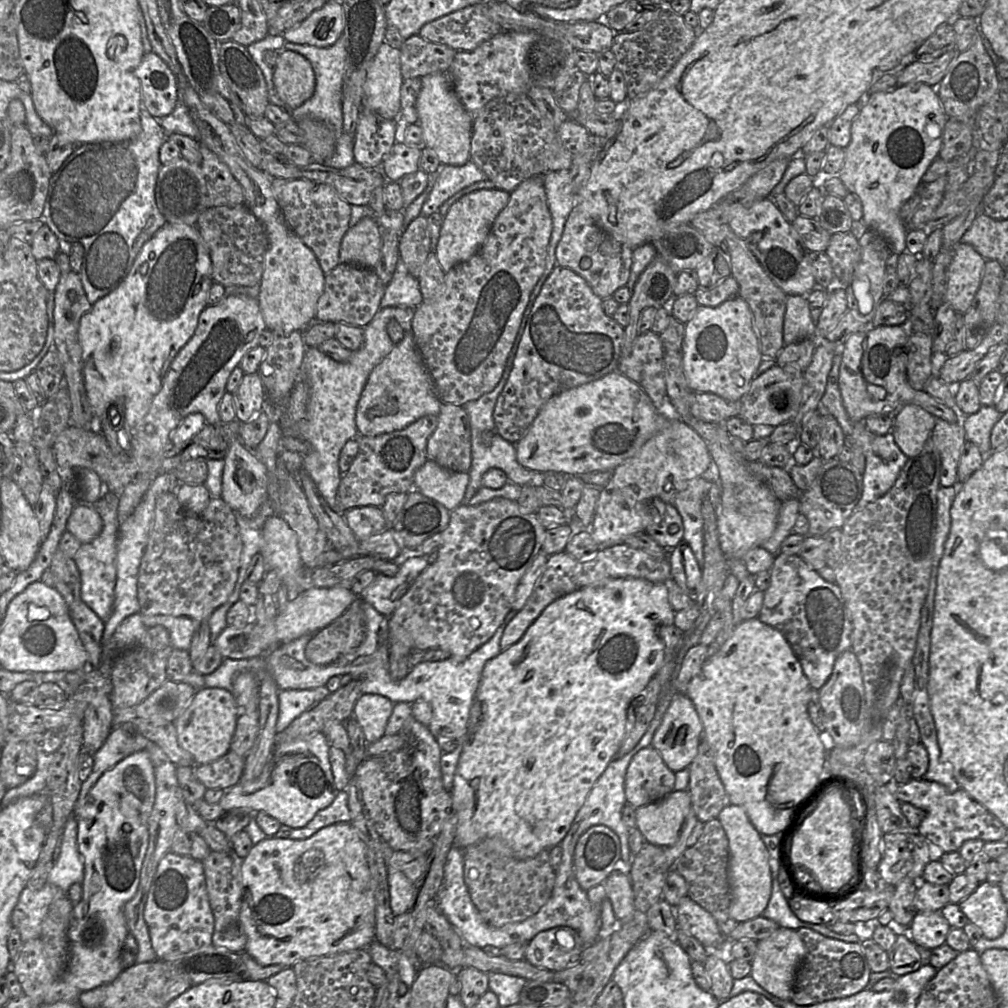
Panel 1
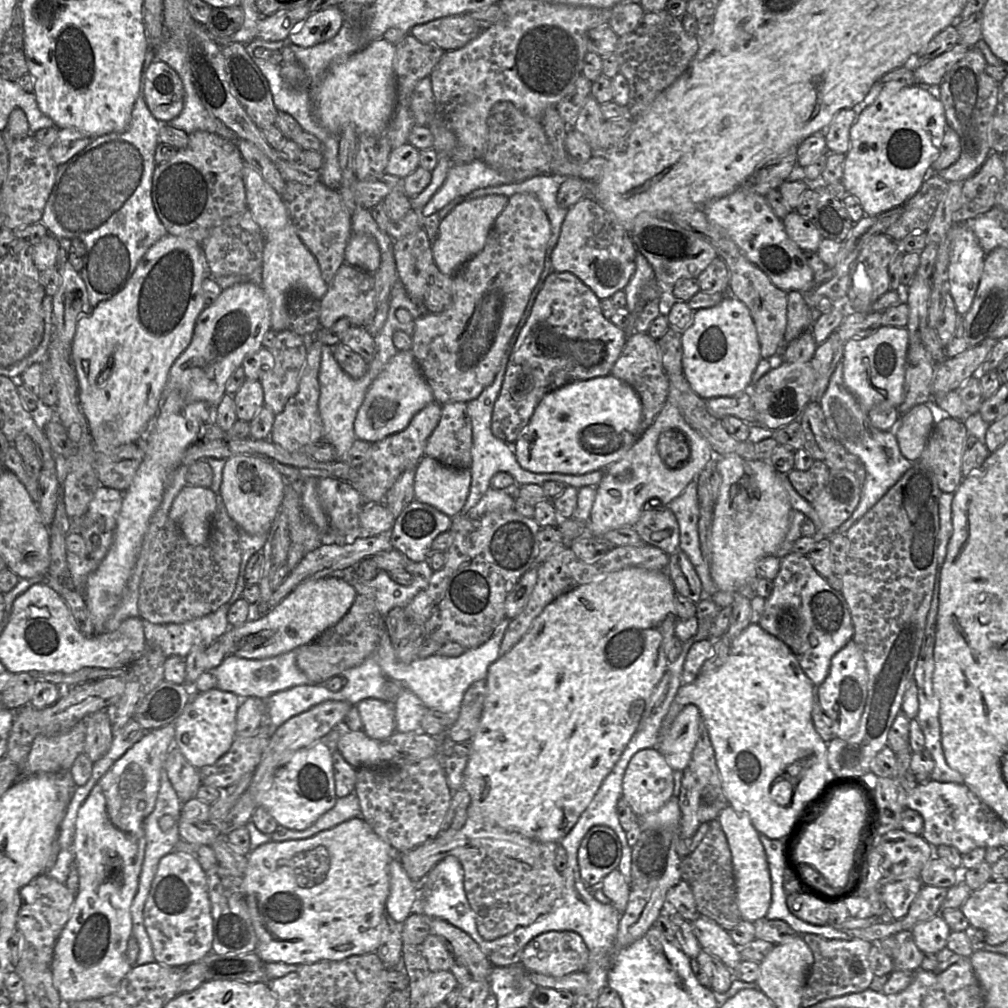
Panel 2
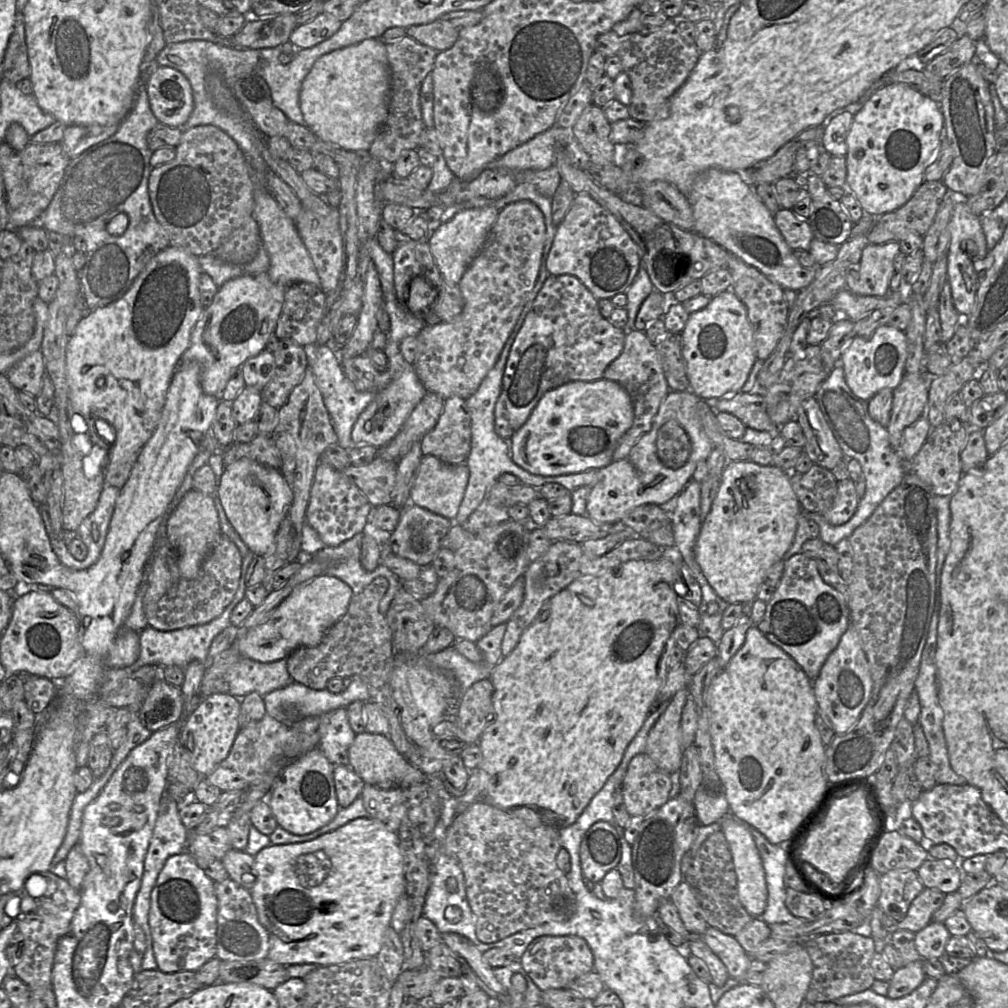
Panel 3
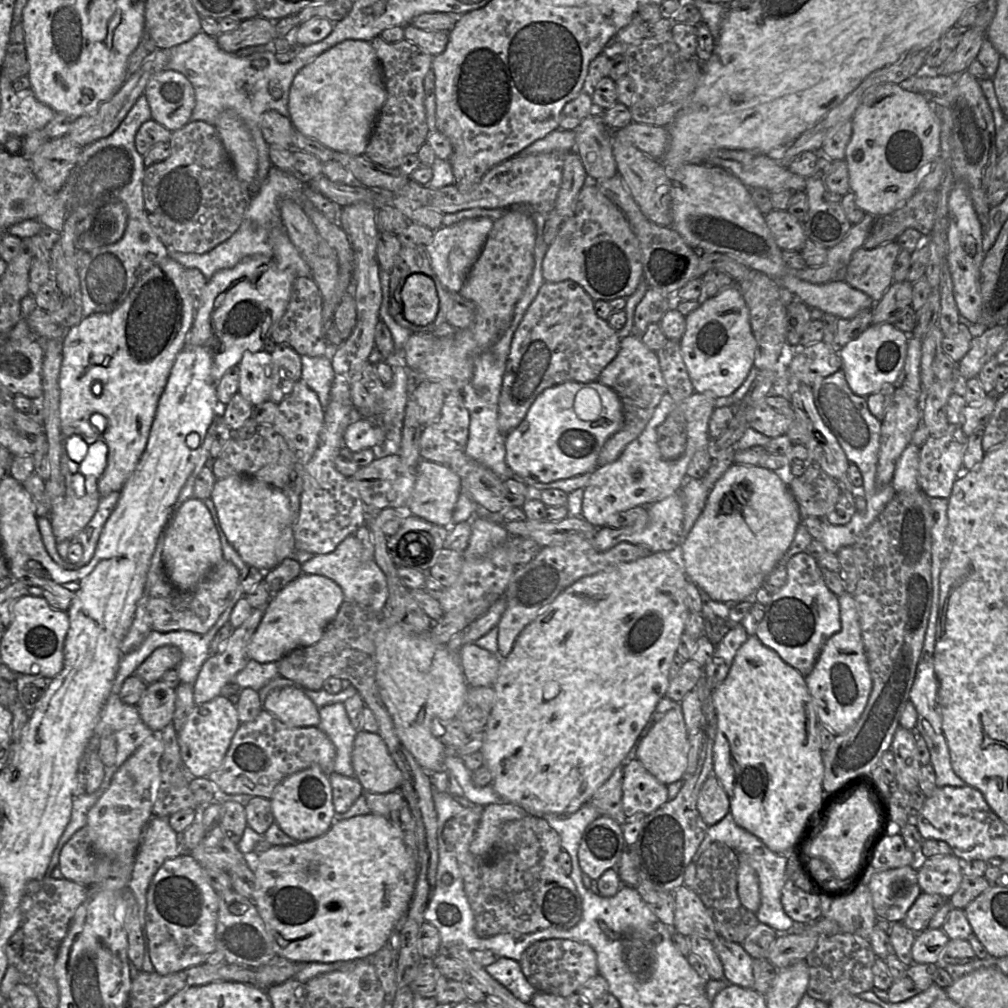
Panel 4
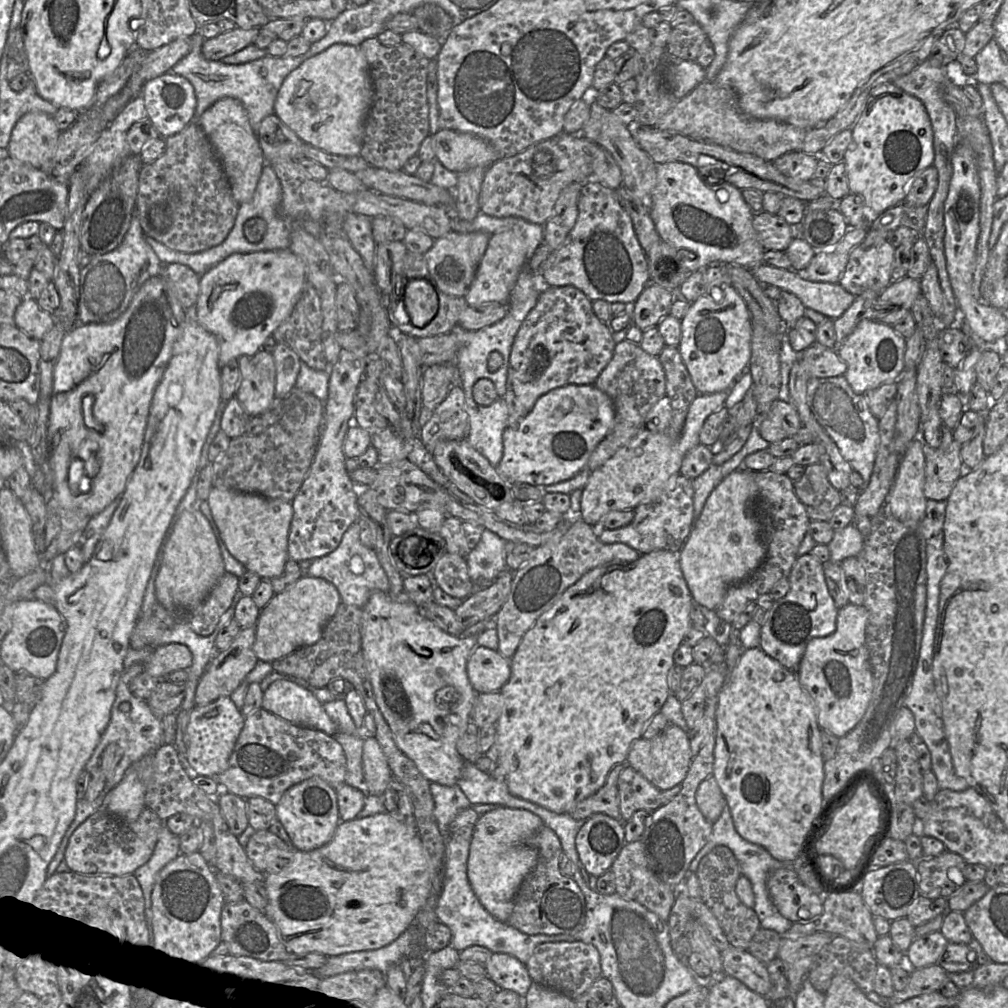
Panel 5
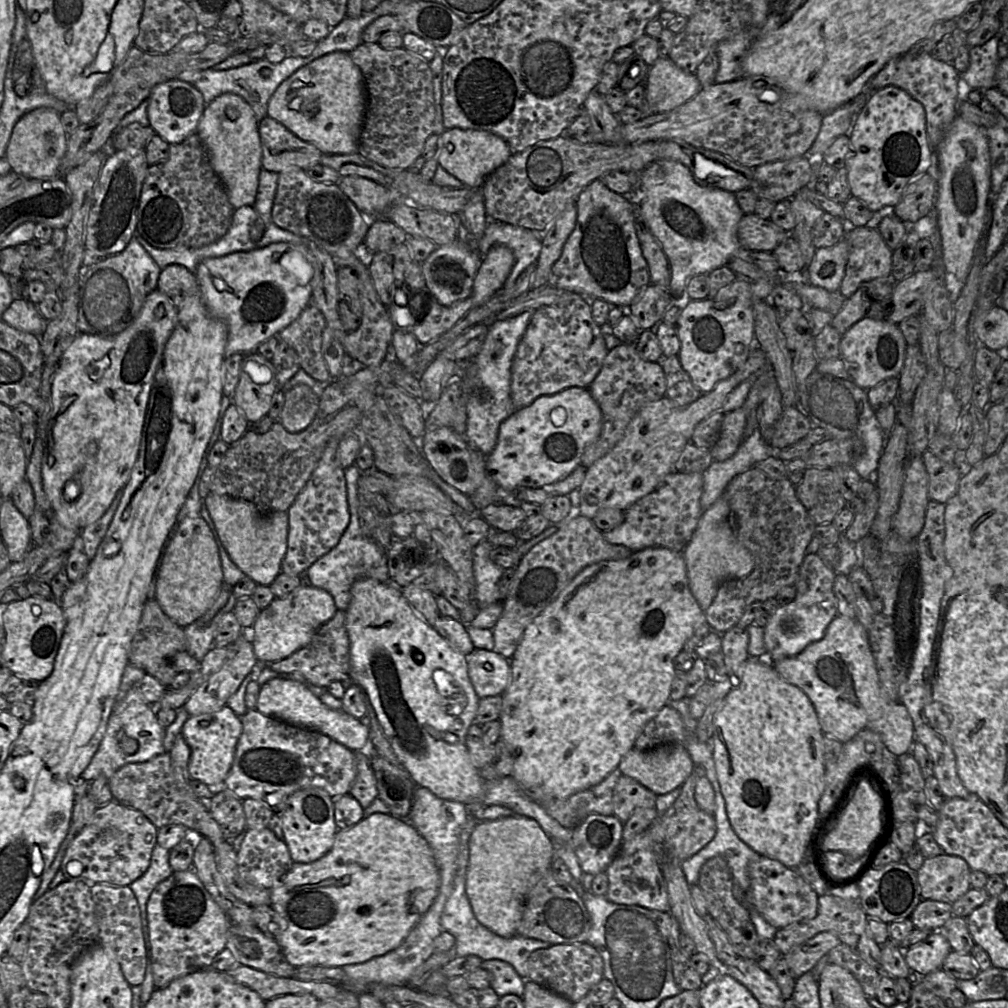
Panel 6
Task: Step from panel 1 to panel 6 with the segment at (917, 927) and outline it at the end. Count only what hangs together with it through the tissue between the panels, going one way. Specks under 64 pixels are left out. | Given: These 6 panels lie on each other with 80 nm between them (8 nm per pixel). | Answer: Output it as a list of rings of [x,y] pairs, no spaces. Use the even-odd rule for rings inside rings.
[[[934,931],[924,941],[904,951],[905,961],[914,975],[922,977],[941,969],[950,951],[952,949],[945,935]]]

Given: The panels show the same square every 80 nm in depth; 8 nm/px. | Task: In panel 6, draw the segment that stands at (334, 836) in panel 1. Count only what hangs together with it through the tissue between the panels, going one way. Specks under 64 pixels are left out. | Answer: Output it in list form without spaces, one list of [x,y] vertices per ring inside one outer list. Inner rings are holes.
[[[375,813],[363,818],[360,822],[347,829],[338,829],[331,850],[324,857],[312,863],[294,862],[282,883],[270,890],[270,906],[280,919],[280,929],[276,941],[280,945],[287,961],[295,968],[300,966],[342,967],[348,964],[366,962],[394,950],[403,942],[421,916],[431,906],[438,893],[438,888],[438,868],[432,849],[425,838],[407,819],[398,818],[390,814]]]

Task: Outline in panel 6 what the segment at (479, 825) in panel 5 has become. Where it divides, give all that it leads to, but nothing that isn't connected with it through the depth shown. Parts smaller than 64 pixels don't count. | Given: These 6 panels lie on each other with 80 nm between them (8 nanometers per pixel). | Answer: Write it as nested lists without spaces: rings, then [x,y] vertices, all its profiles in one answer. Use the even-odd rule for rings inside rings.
[[[512,815],[476,823],[469,839],[466,893],[476,919],[493,933],[509,938],[518,933],[525,902],[531,889],[552,867],[555,844],[533,819]]]

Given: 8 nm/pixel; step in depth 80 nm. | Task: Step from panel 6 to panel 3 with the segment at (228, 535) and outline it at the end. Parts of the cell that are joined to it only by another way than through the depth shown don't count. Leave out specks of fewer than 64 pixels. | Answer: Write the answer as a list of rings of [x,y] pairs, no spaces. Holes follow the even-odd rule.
[[[241,458],[224,468],[217,494],[229,522],[247,548],[255,556],[273,554],[276,533],[291,502],[290,490],[280,470]]]

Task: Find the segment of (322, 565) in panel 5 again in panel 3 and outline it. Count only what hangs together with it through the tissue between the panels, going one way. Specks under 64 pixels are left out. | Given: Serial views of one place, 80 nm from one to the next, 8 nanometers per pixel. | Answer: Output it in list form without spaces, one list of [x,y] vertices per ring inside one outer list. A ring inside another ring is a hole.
[[[355,535],[337,547],[324,547],[311,558],[328,565],[326,575],[346,583],[353,594],[360,594],[376,578],[385,578],[388,589],[379,602],[379,612],[385,616],[397,591],[402,587],[401,580],[387,567],[379,564],[373,571],[366,571],[360,563],[361,535]]]

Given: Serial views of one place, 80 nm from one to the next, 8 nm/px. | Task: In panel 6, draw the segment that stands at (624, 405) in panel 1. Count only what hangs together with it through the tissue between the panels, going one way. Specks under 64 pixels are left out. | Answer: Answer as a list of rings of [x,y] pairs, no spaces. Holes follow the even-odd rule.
[[[570,387],[553,395],[536,398],[530,405],[515,410],[499,426],[497,443],[485,457],[485,468],[494,483],[506,495],[523,487],[541,488],[567,477],[579,464],[585,448],[600,434],[602,413],[588,388]]]

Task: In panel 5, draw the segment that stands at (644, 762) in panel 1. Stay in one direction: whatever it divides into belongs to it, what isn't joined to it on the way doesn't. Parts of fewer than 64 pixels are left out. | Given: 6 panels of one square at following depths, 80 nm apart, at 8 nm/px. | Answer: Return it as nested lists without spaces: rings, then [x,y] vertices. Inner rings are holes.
[[[626,765],[618,778],[621,821],[630,820],[638,810],[653,812],[661,806],[661,791],[643,775]]]

